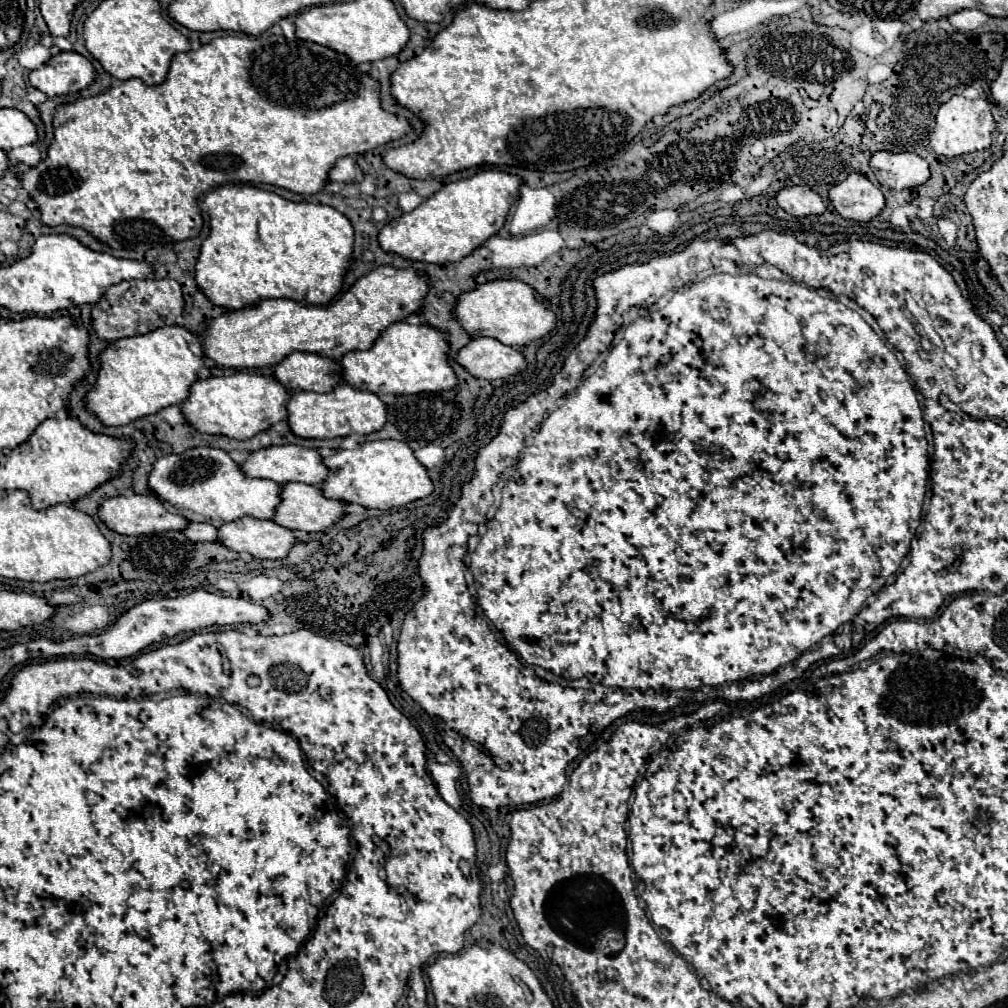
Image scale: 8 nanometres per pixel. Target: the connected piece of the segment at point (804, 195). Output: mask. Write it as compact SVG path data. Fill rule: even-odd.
M785 187L777 193L777 203L793 217L821 215L827 211L825 201L809 187Z

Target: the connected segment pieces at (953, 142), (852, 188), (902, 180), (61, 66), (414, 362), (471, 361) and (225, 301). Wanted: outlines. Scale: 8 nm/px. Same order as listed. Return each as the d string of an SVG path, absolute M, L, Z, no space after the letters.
M953 95L937 111L937 125L935 125L935 131L931 135L931 147L939 155L959 157L965 153L987 149L991 145L993 131L995 131L995 121L991 115L991 103L987 103L985 99L969 101L961 95Z
M851 173L843 183L829 191L829 201L835 211L849 221L871 221L885 207L885 197L867 177Z
M877 151L871 157L871 169L877 181L887 189L911 189L929 179L929 165L915 153Z
M79 53L53 55L47 65L29 73L31 85L43 91L47 97L59 97L87 89L95 77L95 67Z
M405 321L387 327L375 345L367 351L351 351L341 359L343 379L357 387L373 393L433 393L459 387L459 379L447 359L449 343L445 335L429 325L409 325Z
M473 337L457 361L477 379L503 379L525 371L525 355L491 337Z
M253 185L217 187L205 195L205 205L211 217L211 235L201 245L195 279L211 303L233 311L279 297L303 305L327 305L341 291L355 237L351 221L337 209L319 203L295 203Z

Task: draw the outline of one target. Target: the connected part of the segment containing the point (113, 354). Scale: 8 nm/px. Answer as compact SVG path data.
M165 325L145 335L113 341L105 353L101 353L101 371L97 387L87 393L87 407L95 413L103 425L125 425L139 417L159 413L169 405L179 405L189 397L189 387L199 379L199 371L205 367L205 353L199 337L185 327Z

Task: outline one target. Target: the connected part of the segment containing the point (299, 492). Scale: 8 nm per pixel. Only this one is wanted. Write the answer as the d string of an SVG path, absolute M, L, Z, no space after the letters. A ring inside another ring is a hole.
M285 483L275 523L293 531L325 531L347 513L347 503L329 499L319 487L307 483Z

